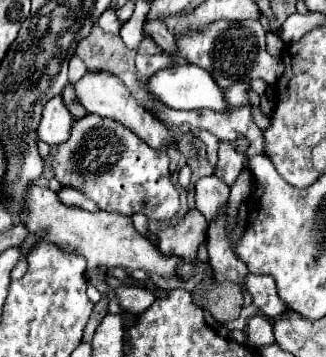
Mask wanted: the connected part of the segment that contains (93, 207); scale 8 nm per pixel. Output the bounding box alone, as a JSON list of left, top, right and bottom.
[58,187,99,212]

